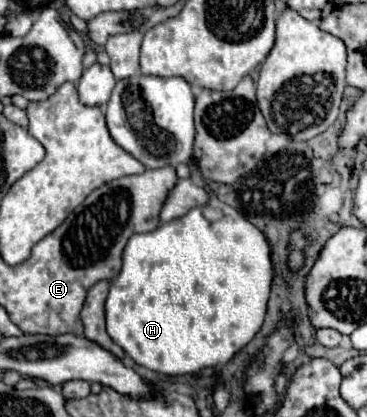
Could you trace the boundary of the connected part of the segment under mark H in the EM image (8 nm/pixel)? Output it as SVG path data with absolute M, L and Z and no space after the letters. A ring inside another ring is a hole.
M215 196L205 206L197 206L181 218L157 226L153 232L133 234L123 250L123 266L109 286L105 302L107 334L139 366L153 372L179 376L195 374L207 366L227 364L259 332L269 290L273 266L269 244L249 220L243 220L235 208Z

